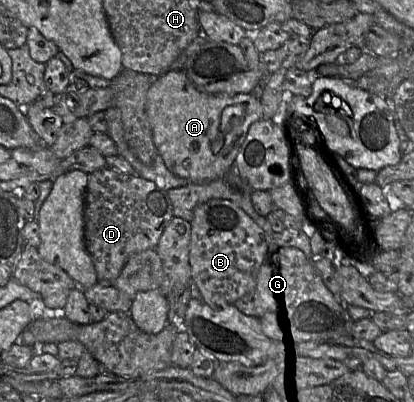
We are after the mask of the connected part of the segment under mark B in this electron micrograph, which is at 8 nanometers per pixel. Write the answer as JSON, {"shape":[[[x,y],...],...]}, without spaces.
{"shape":[[[216,199],[199,205],[194,210],[190,225],[189,264],[192,283],[200,294],[200,300],[211,308],[223,308],[254,292],[257,269],[261,262],[262,240],[259,229],[251,218],[233,202]]]}

